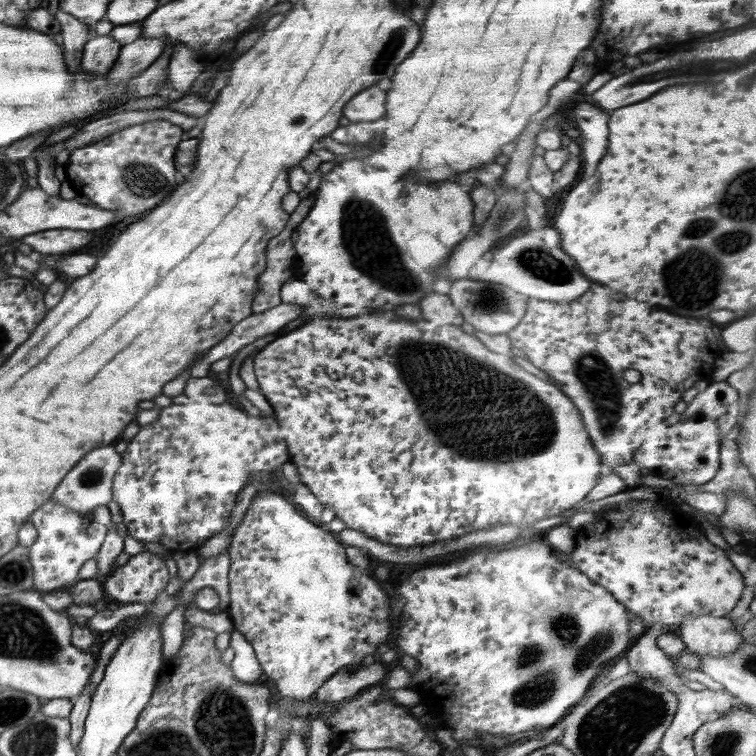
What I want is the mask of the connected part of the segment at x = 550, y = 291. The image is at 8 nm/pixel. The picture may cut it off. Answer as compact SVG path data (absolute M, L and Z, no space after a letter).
M556 227L528 231L506 242L502 248L494 248L489 255L490 266L476 280L503 284L529 298L545 301L570 302L582 296L590 288L590 280L578 274L574 258L570 258L561 247L561 240Z

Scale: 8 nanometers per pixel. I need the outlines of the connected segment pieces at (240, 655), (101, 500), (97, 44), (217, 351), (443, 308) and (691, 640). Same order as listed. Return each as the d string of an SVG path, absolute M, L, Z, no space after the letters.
M233 630L229 646L235 652L234 658L229 665L233 675L240 682L253 683L262 676L263 670L256 658L254 649L242 633Z
M114 444L92 450L90 454L86 454L86 458L82 458L82 462L78 462L78 466L74 466L74 470L70 470L70 474L66 474L66 482L57 487L52 499L81 515L90 514L96 506L107 505L113 500L113 480L121 462L121 454L116 451Z
M95 36L88 39L84 45L82 58L82 72L102 76L107 74L119 57L122 44L111 36Z
M280 303L260 314L252 313L234 326L230 334L218 342L218 345L209 348L200 361L194 363L194 368L190 369L190 376L207 377L214 362L235 356L242 348L255 342L257 338L267 334L276 334L288 322L301 316L303 311L306 310L297 304Z
M432 291L426 294L419 305L422 318L435 325L448 323L460 326L464 322L462 314L446 294Z
M712 615L687 616L677 625L680 628L680 638L685 642L687 652L695 652L699 656L708 655L725 657L734 654L739 644L744 641L741 634L735 631L731 620Z

